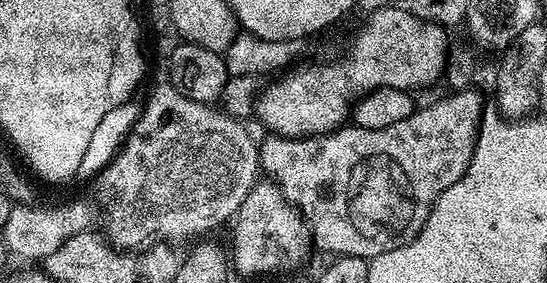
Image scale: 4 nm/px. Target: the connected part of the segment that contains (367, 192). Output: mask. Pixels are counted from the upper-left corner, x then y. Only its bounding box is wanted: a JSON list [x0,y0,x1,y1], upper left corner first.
[258,87,486,259]

